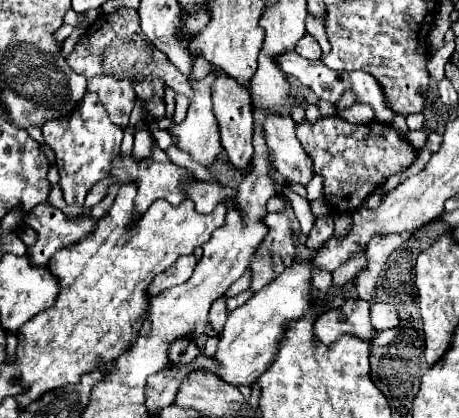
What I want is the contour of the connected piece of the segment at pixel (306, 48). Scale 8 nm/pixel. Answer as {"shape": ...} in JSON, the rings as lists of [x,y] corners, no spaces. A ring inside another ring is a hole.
{"shape":[[[305,34],[305,36],[297,42],[295,52],[301,54],[301,56],[305,56],[305,58],[309,58],[309,60],[317,60],[317,58],[321,56],[321,46],[319,46],[319,42],[317,42],[311,34]]]}

